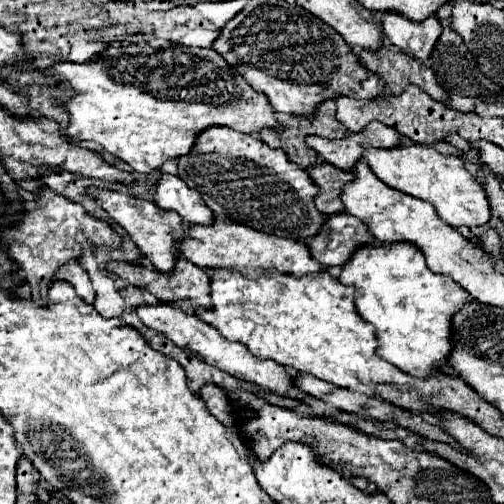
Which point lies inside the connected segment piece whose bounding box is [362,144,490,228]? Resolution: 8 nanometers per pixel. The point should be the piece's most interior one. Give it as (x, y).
(416, 169)

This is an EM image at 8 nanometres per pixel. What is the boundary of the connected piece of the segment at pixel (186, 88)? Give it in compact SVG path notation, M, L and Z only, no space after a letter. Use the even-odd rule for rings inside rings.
M146 44L144 54L100 56L98 60L86 64L62 60L50 66L50 74L60 76L60 80L74 92L62 102L64 110L70 114L70 124L66 128L68 138L76 142L96 142L112 156L130 164L136 172L144 174L158 170L166 158L188 154L196 134L206 126L230 126L246 134L256 134L262 128L278 126L268 98L252 90L252 86L212 48L188 48L180 44L172 44L170 48L152 48Z

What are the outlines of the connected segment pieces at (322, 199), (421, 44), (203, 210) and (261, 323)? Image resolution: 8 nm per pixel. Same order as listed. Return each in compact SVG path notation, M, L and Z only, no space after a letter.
M316 162L312 166L306 168L306 172L310 174L312 182L318 186L318 194L314 196L314 204L322 214L336 214L342 212L344 206L338 198L342 186L346 182L350 182L350 178L354 178L352 172L348 170L338 170L332 164L326 162Z
M382 12L380 24L390 44L394 44L406 54L412 54L418 60L428 58L430 50L438 40L438 34L442 32L442 26L436 16L428 16L422 22L414 22L398 12Z
M160 174L154 188L154 202L166 210L178 212L186 224L210 224L214 218L212 210L204 206L200 194L174 174Z
M212 268L210 296L212 296L212 308L200 308L194 314L200 320L212 324L224 338L242 342L258 358L272 358L282 366L292 366L294 370L308 372L320 380L352 388L354 392L368 396L374 394L374 384L378 382L388 382L398 386L408 382L408 374L404 374L390 362L382 360L374 352L376 350L374 326L364 322L354 310L354 286L340 284L338 278L334 278L328 270L304 274L302 278L296 278L292 274L282 274L278 270L266 270L258 278L246 278L238 270Z

